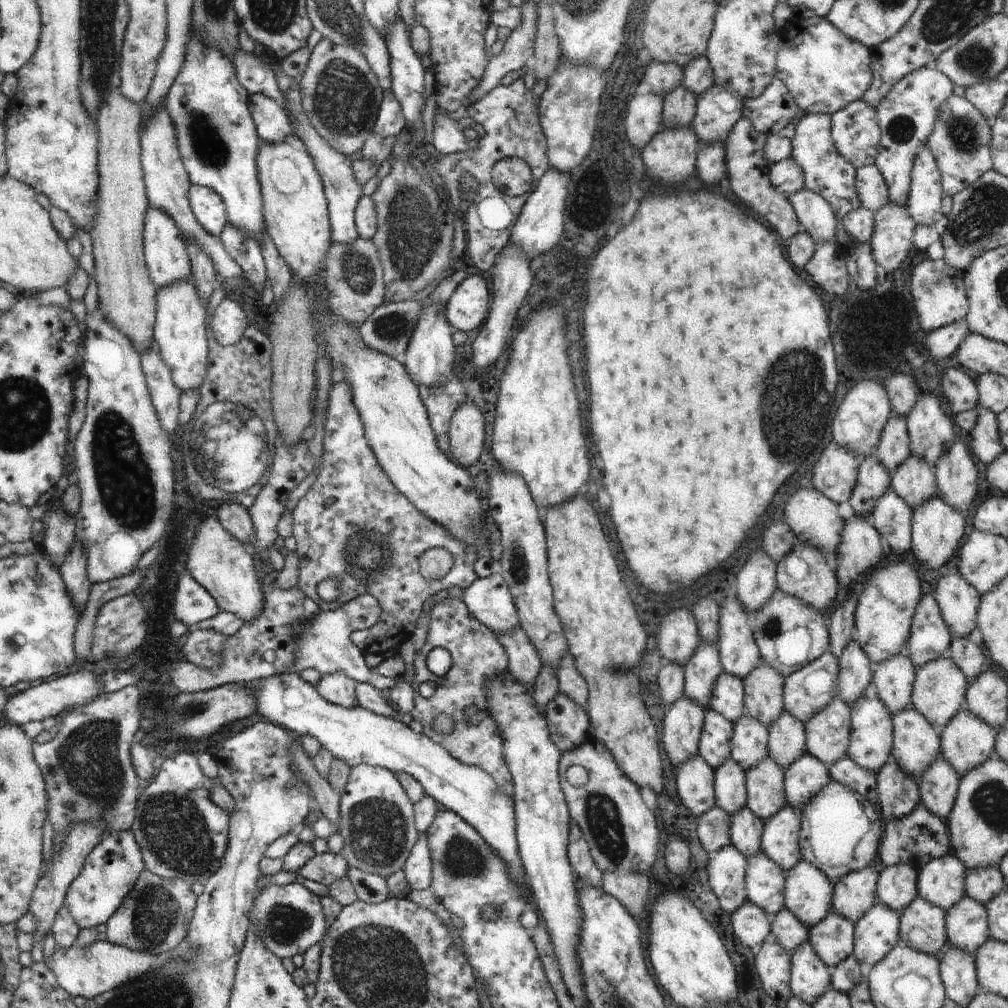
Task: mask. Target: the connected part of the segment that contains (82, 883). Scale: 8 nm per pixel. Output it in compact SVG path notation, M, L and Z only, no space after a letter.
M130 830L112 831L102 838L86 857L82 870L68 887L65 906L81 929L94 929L116 912L120 901L134 888L145 862Z

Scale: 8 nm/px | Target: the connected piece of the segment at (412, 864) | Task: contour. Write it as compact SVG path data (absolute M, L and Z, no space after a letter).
M419 834L402 869L410 890L431 888L432 859L427 835Z

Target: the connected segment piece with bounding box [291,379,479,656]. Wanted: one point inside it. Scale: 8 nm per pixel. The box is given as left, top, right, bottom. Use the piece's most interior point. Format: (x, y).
(353, 525)

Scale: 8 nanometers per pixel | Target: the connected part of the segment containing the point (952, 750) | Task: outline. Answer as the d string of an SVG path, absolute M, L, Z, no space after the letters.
M966 708L954 716L939 737L941 756L960 778L986 762L995 750L994 728Z

